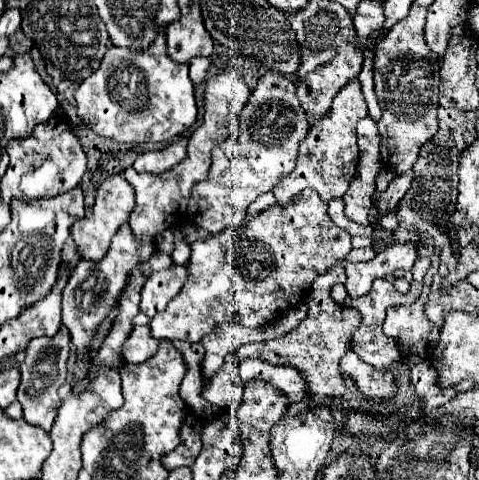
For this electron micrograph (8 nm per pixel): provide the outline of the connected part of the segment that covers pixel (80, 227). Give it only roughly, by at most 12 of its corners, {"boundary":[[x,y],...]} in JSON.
{"boundary":[[121,173],[97,189],[93,211],[71,227],[77,255],[103,259],[129,219],[133,187]]}

